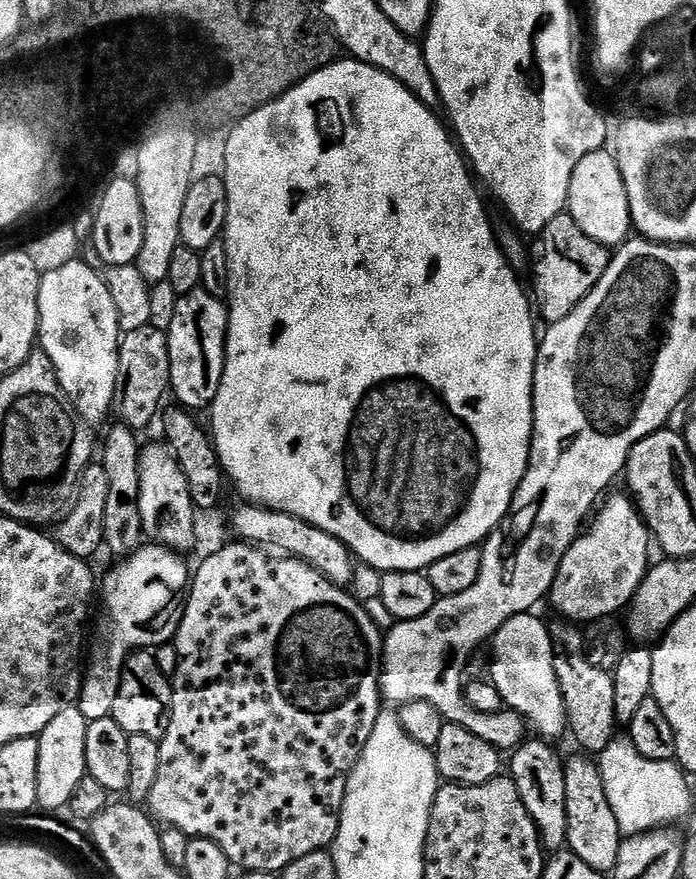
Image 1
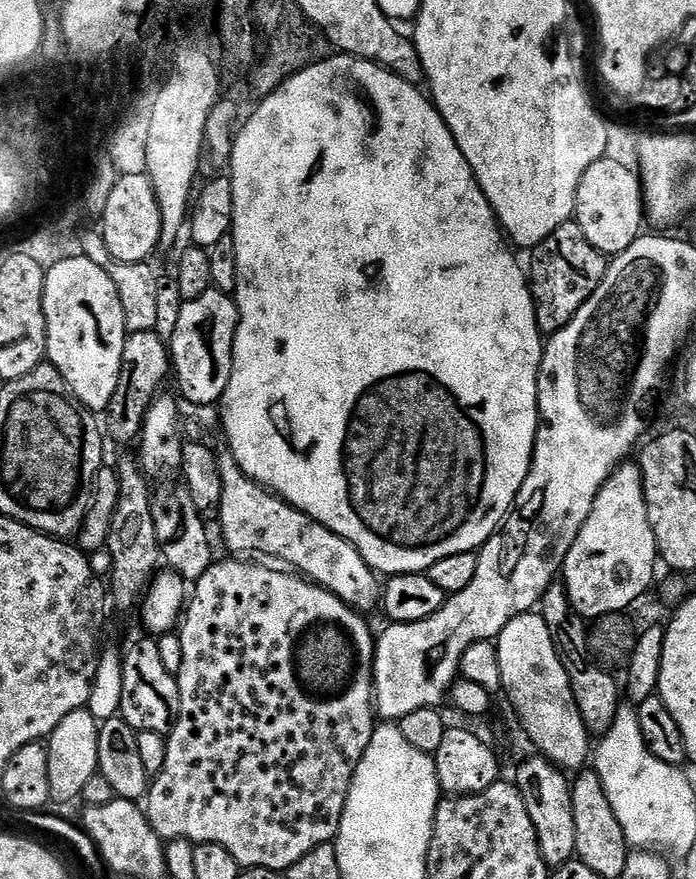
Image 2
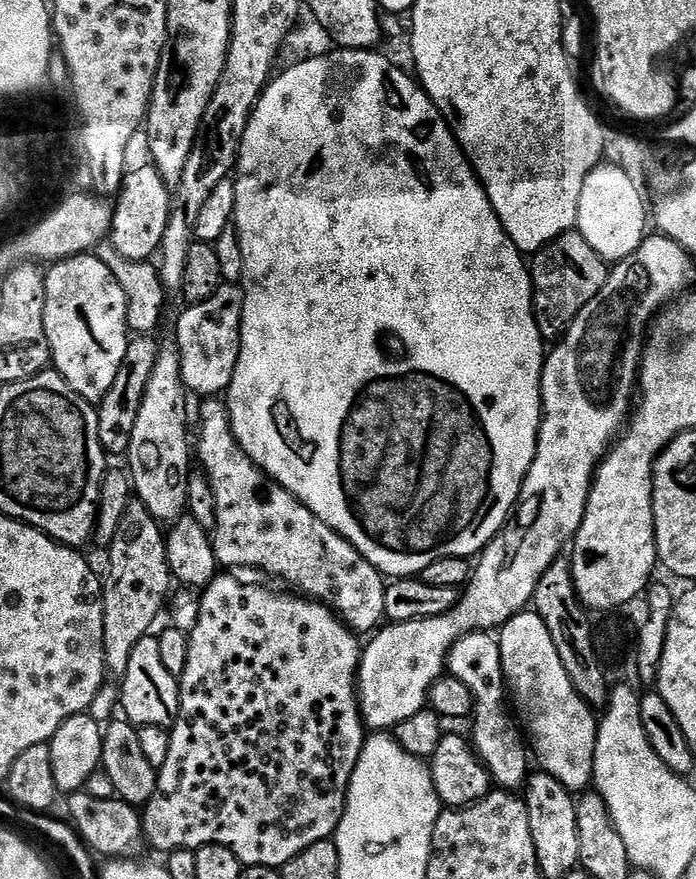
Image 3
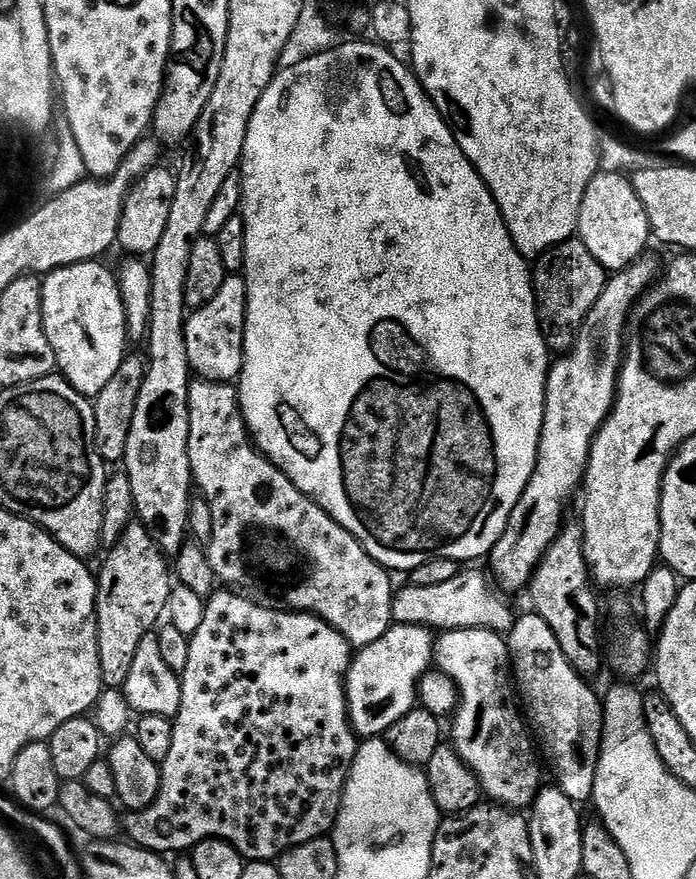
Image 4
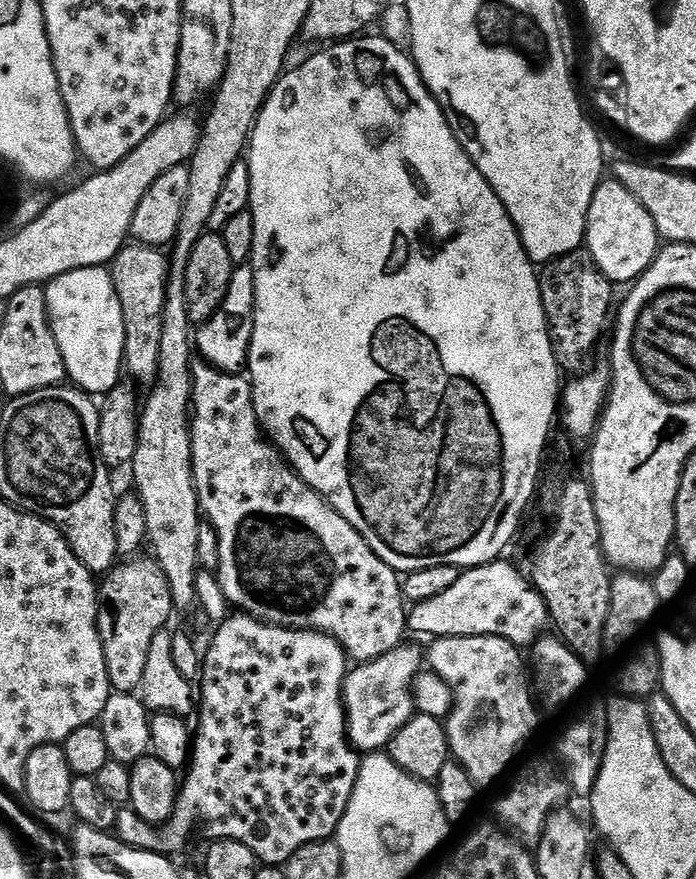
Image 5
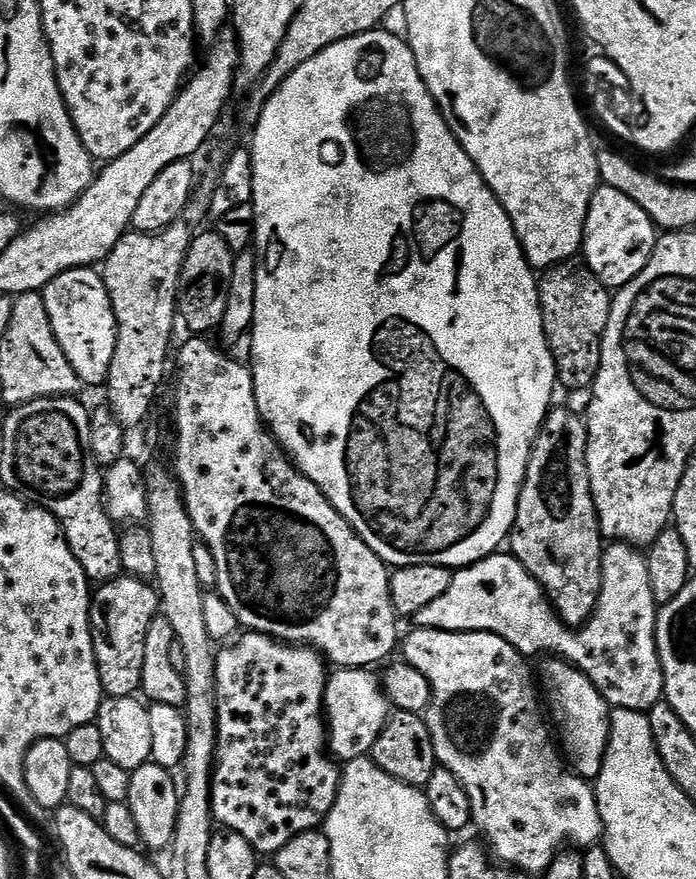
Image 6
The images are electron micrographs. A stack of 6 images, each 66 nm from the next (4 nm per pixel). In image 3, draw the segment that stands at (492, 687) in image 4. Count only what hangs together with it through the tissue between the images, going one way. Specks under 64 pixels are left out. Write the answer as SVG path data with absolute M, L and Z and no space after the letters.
M474 631L468 636L461 637L448 652L446 668L451 675L457 676L467 686L472 695L470 744L475 755L501 789L519 789L530 772L530 767L528 768L530 752L526 747L525 737L514 723L509 705L506 703L499 639L491 631Z

